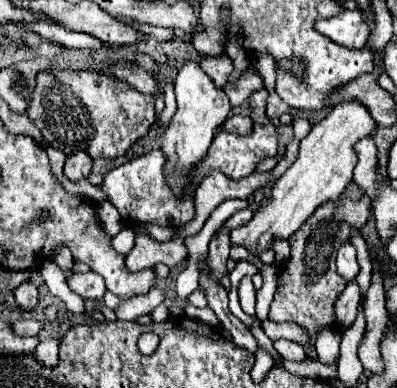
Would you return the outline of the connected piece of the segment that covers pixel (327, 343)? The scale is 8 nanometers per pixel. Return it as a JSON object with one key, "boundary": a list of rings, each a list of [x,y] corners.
{"boundary":[[[322,328],[316,342],[318,362],[336,364],[340,358],[340,334],[334,328]]]}

